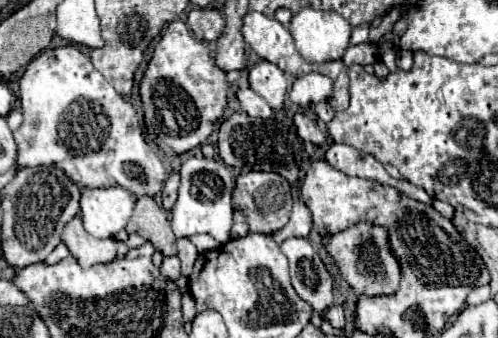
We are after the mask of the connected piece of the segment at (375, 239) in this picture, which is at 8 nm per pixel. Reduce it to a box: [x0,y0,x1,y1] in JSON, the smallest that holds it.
[322,223,400,295]

